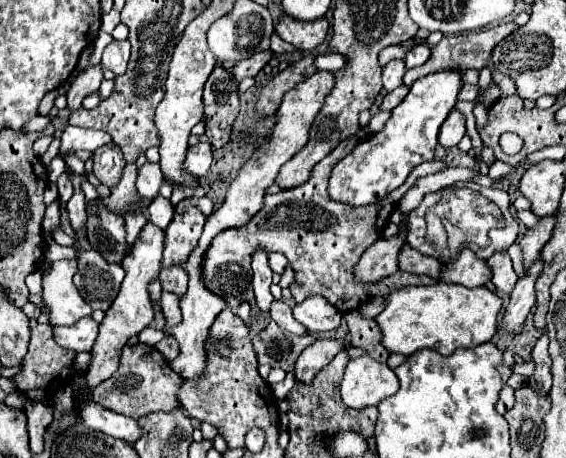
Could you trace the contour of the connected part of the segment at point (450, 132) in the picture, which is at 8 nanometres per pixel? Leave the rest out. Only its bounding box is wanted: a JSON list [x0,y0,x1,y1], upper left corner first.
[439,112,465,148]

